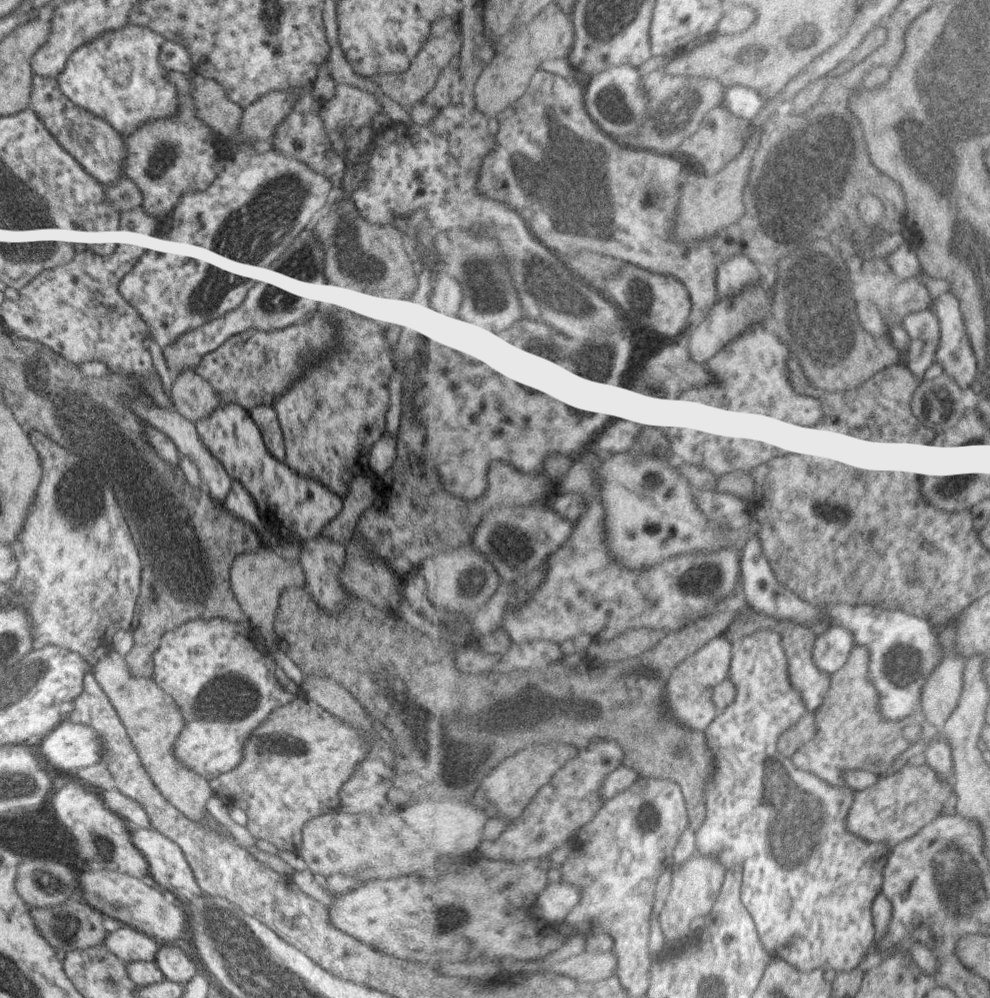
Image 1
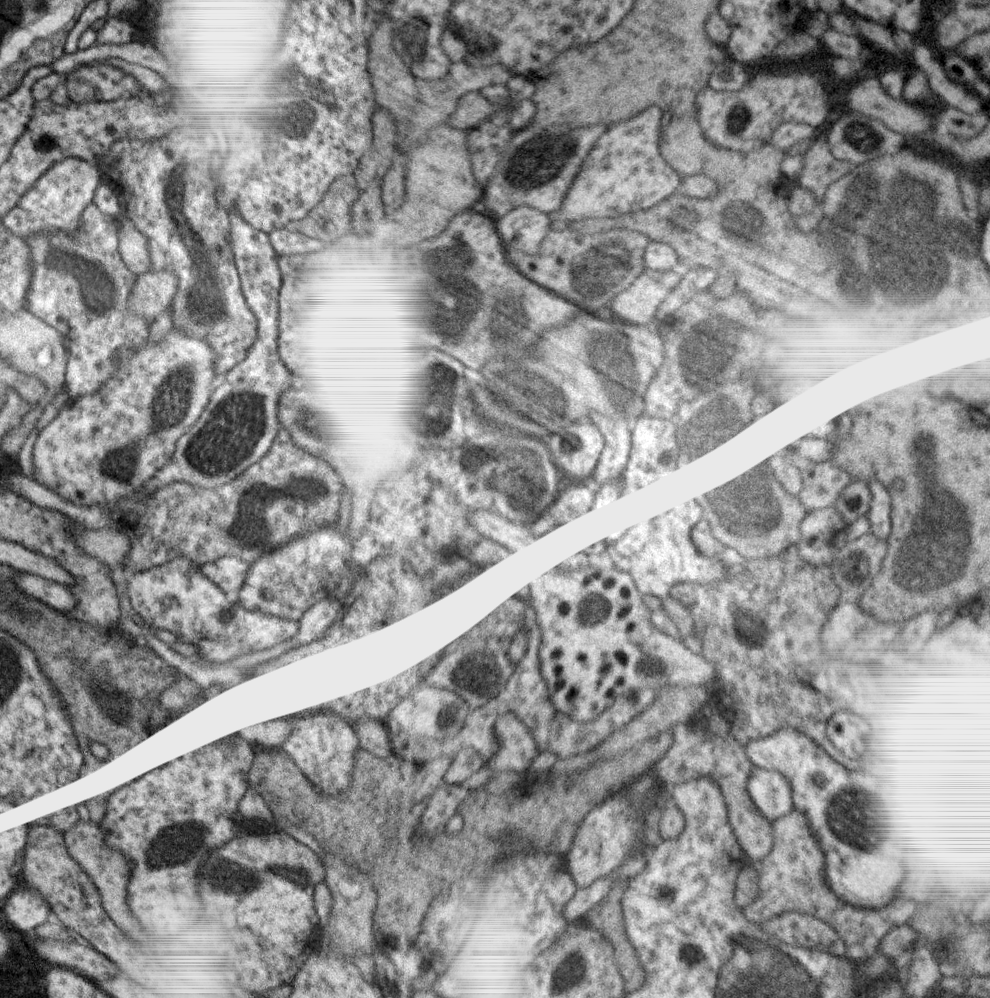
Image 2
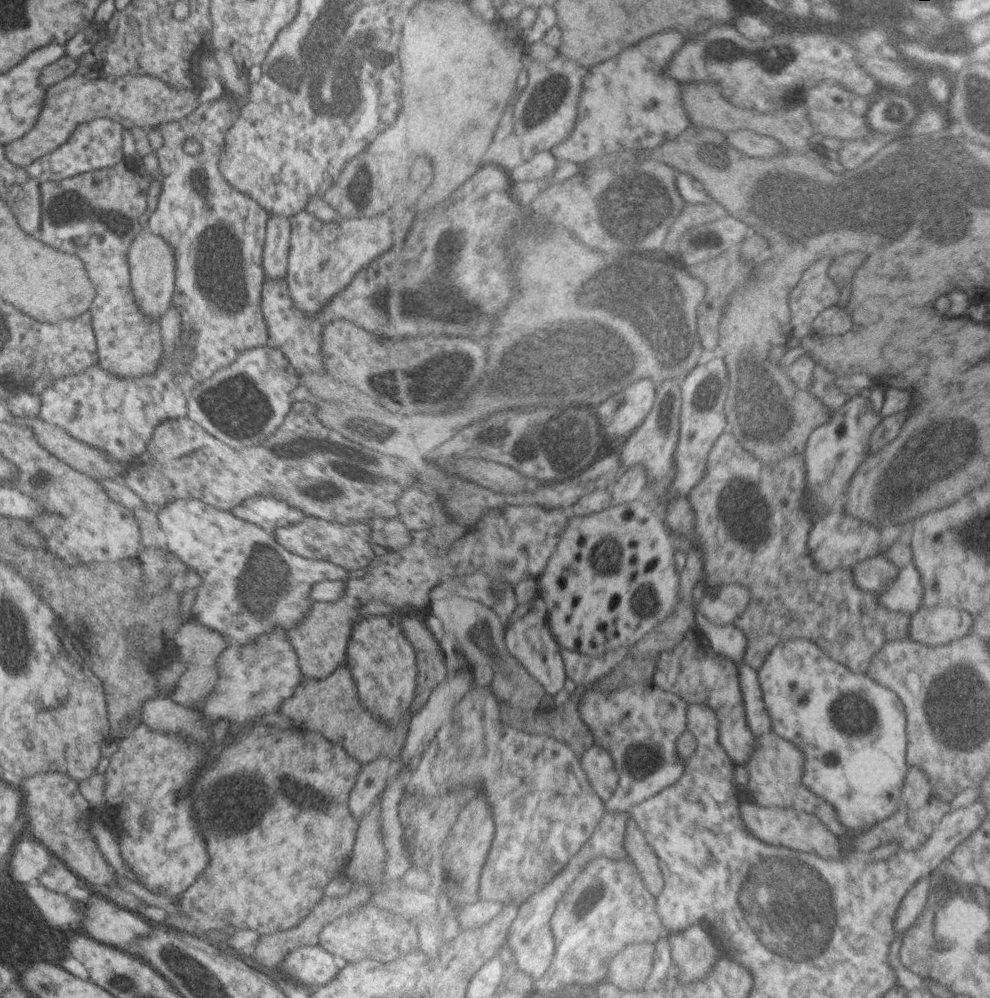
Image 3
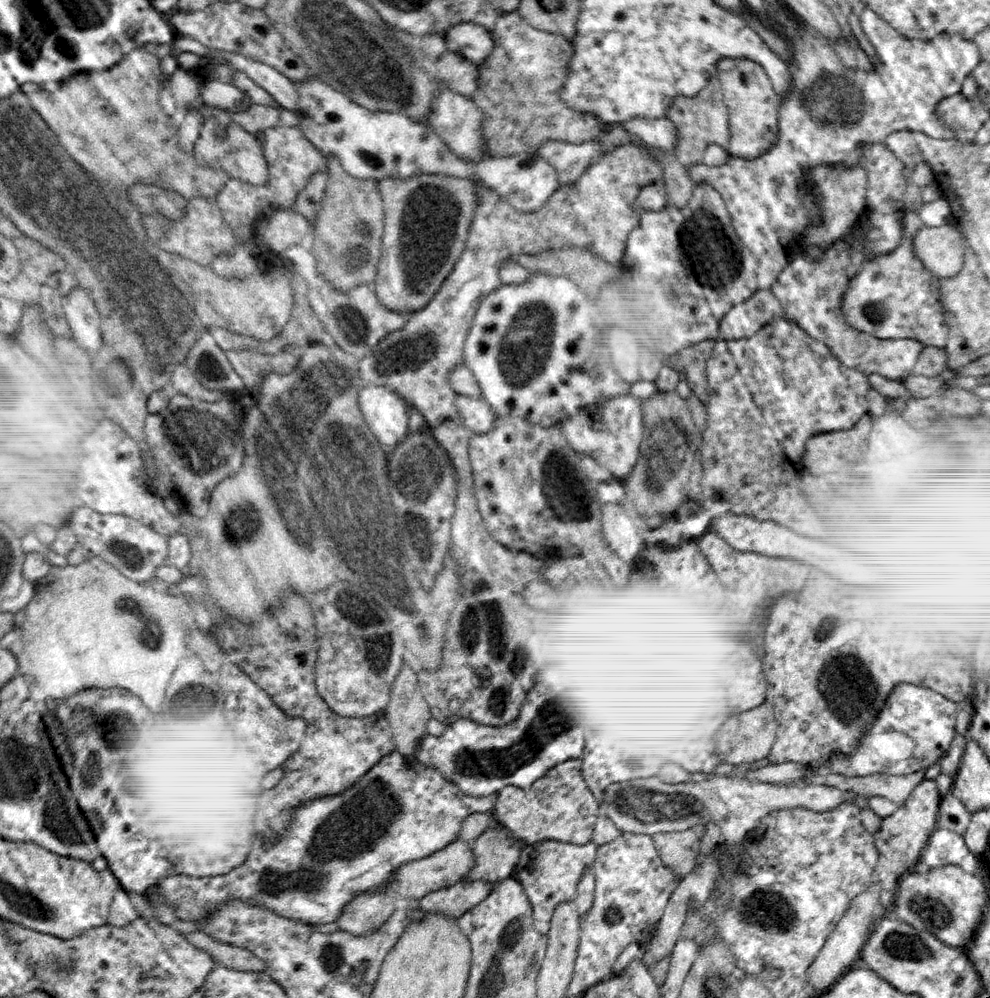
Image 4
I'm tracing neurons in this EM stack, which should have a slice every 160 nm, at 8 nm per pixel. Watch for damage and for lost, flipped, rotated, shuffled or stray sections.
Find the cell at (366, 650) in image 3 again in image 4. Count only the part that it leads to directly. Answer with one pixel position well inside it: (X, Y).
(753, 581)

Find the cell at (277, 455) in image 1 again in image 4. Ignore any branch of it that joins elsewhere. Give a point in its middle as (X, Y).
(549, 730)

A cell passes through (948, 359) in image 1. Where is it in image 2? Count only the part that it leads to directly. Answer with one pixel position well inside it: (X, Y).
(880, 509)

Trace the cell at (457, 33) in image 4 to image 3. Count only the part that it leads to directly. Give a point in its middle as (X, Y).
(908, 595)

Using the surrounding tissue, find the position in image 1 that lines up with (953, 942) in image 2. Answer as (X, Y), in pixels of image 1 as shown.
(969, 762)

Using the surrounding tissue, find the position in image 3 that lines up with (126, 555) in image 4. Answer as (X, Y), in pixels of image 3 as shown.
(517, 112)

